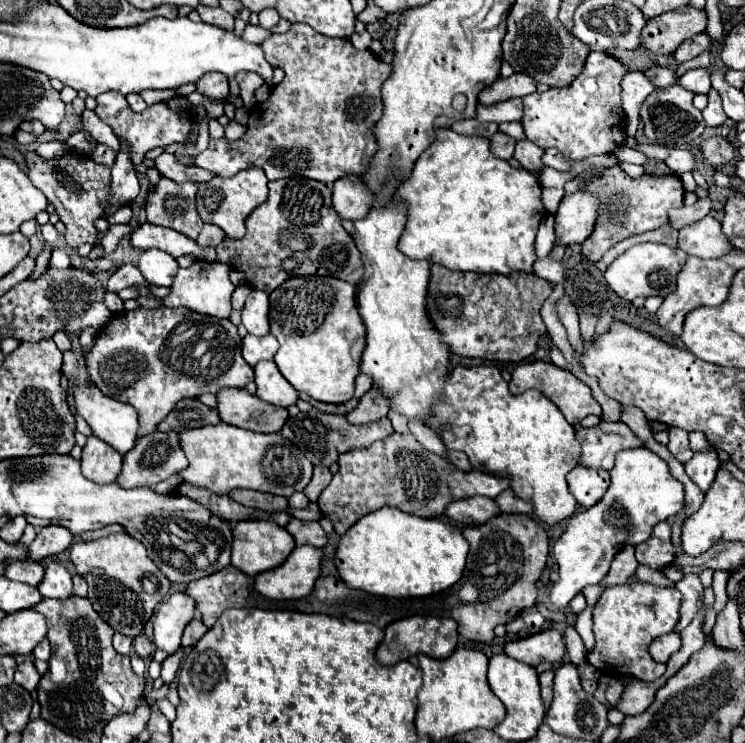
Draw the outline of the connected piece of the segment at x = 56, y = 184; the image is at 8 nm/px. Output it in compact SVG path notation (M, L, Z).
M34 151L24 153L24 159L28 163L28 177L30 181L46 195L46 199L54 205L56 215L66 225L66 243L70 247L78 247L82 243L94 243L98 229L94 227L94 221L104 215L106 201L110 201L110 167L94 163L90 157L80 155L76 151L70 151L62 155L60 159L48 161L40 157Z

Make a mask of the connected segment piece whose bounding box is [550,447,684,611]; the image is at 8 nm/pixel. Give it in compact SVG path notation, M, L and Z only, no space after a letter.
M646 447L618 453L610 475L612 485L604 497L594 507L572 515L568 519L566 531L554 543L552 551L560 565L560 579L550 589L550 603L558 611L566 609L572 597L578 595L586 585L600 583L606 577L610 561L622 545L638 545L646 541L652 535L654 525L666 521L684 505L682 483L674 479L666 461Z

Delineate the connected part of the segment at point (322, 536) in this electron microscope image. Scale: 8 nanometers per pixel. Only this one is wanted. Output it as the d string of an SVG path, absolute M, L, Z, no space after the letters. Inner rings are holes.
M290 519L286 529L292 533L296 539L296 545L314 545L314 547L324 547L328 543L328 537L324 529L320 527L318 521L300 521L300 519Z

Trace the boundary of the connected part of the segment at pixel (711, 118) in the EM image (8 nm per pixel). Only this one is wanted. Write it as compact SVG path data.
M714 89L708 93L708 105L702 111L702 115L704 115L704 121L706 121L708 127L718 127L728 119L722 105L720 105L720 97L718 97L718 93Z

